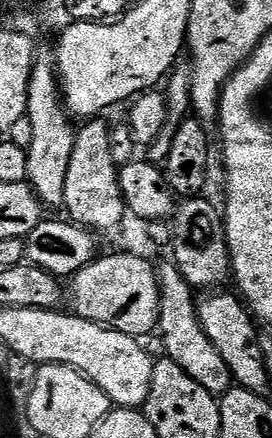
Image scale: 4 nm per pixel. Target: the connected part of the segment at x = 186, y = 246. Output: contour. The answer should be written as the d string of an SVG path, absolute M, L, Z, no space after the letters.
M196 196L182 199L176 205L175 213L169 222L171 228L170 257L175 266L185 276L185 280L199 292L211 292L223 281L232 277L231 253L227 247L227 232L223 224L223 214L207 199Z

